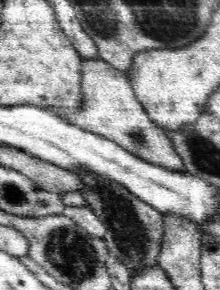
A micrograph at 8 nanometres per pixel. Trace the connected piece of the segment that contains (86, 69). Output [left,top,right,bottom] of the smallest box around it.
[45,58,187,173]

